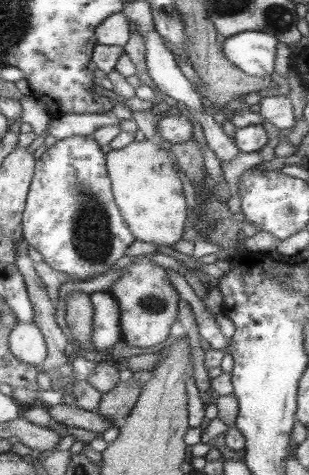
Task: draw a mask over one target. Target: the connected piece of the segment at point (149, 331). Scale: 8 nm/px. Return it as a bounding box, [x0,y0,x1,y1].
[105,255,180,348]

